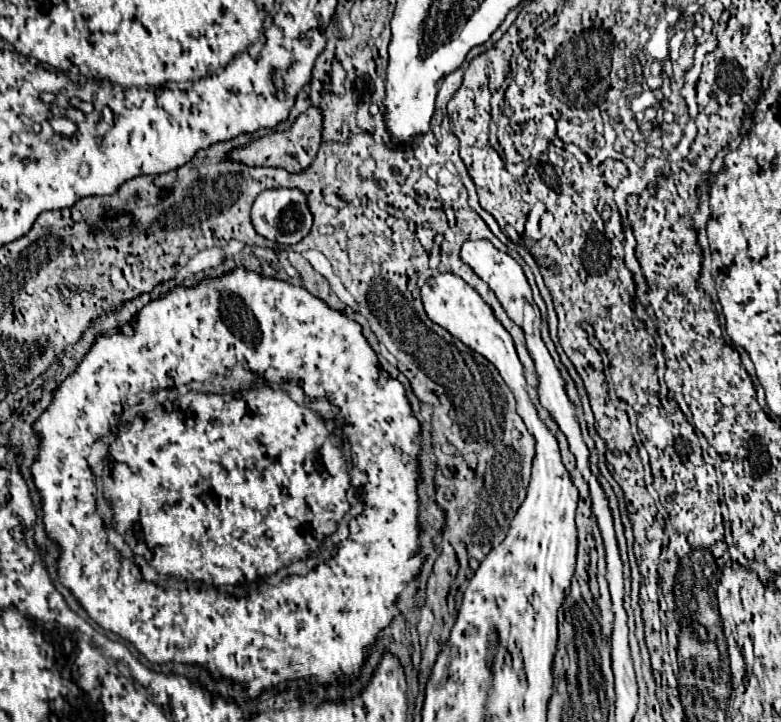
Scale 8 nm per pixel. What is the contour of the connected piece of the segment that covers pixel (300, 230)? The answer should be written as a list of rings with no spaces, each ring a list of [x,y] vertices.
[[[278,187],[278,189],[266,189],[256,197],[252,205],[252,223],[254,229],[266,239],[280,245],[294,245],[308,235],[312,227],[312,213],[308,209],[306,195],[300,189]]]

